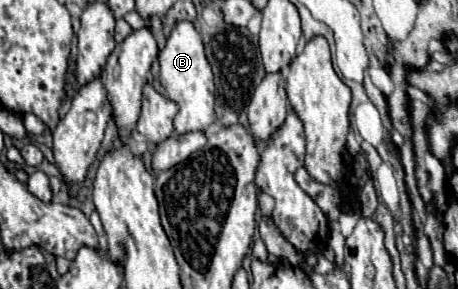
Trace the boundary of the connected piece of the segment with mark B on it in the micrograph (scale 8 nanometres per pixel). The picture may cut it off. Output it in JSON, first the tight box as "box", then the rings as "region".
{"box":[159,21,217,133],"region":[[[179,21],[171,35],[167,37],[167,45],[159,51],[159,81],[167,91],[167,97],[179,105],[175,115],[175,131],[189,133],[189,131],[205,131],[211,123],[217,121],[213,105],[215,105],[215,85],[213,85],[213,71],[203,51],[203,41],[199,31],[191,21]]]}

